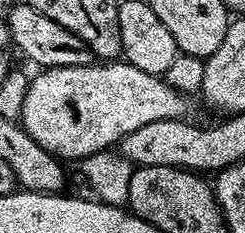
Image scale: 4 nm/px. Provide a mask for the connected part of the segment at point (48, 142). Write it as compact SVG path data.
M101 60L91 66L50 66L37 72L21 98L19 121L35 144L58 159L84 160L87 156L116 147L121 139L135 132L135 128L143 128L143 124L151 124L151 120L184 119L188 115L185 113L189 110L189 102L186 95L171 89L158 75L143 72L124 60Z

